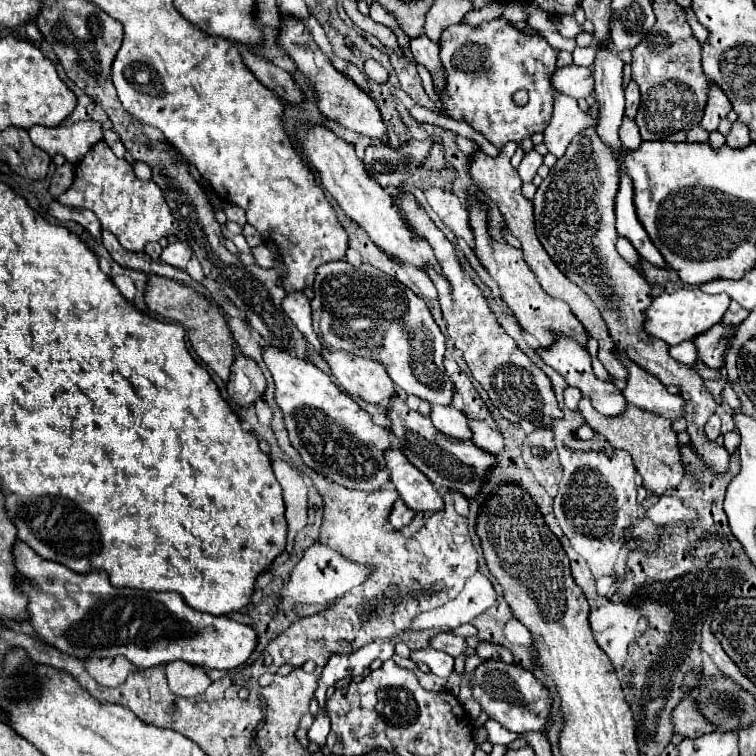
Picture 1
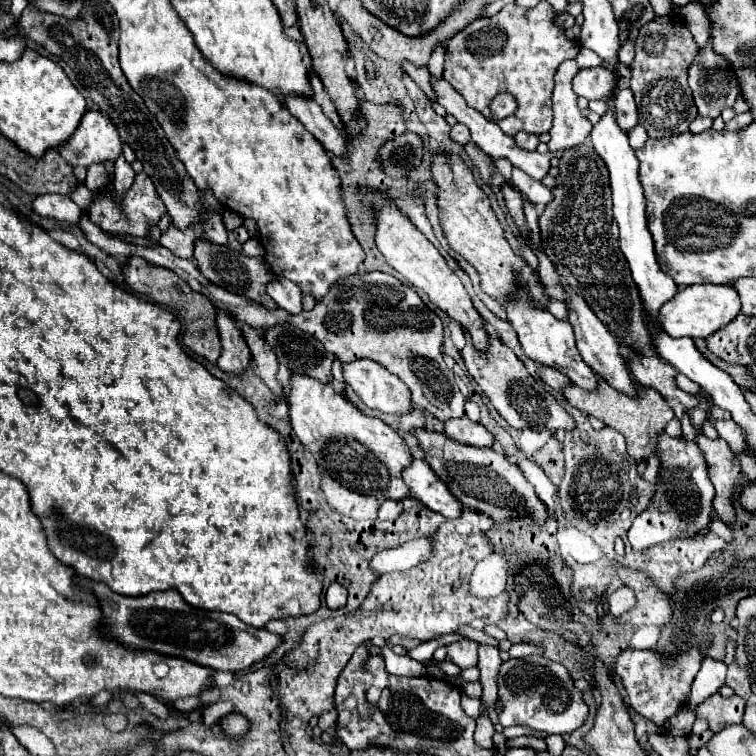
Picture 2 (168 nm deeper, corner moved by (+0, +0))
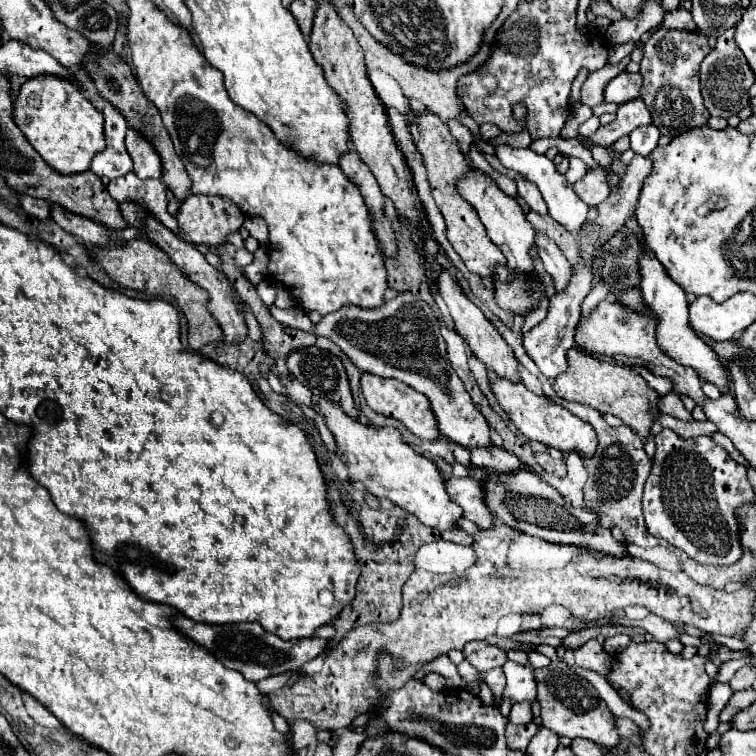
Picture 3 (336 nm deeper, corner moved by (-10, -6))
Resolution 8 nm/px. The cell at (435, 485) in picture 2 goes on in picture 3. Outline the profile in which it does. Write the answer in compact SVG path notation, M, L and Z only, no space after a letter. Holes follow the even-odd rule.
M466 476L466 478L448 478L446 492L452 502L456 502L464 510L464 518L472 520L480 528L494 526L494 514L484 508L484 494L480 486L480 478Z

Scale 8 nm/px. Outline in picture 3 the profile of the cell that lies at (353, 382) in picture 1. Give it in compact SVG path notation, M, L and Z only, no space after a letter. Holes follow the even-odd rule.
M362 374L360 388L362 388L362 394L364 394L368 406L374 412L400 420L410 432L414 432L416 436L420 436L424 440L432 440L432 438L440 436L438 426L436 426L436 418L432 418L432 410L428 410L428 400L420 392L412 390L410 386L404 386L402 382L396 382L392 378L384 380L376 374Z

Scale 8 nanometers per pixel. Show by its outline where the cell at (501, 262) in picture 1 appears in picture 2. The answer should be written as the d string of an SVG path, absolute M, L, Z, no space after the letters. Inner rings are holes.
M438 152L436 156L430 158L430 172L434 178L434 184L438 188L438 212L440 212L440 224L444 230L444 236L454 252L458 252L468 264L472 264L480 276L480 288L492 298L498 298L504 302L510 292L516 288L516 278L522 276L528 286L532 296L536 298L536 306L546 308L548 298L542 292L542 286L534 282L532 268L526 264L526 260L518 258L510 244L504 238L504 230L500 222L496 220L494 210L490 208L488 196L482 192L482 188L476 184L474 174L470 168L464 164L460 156L448 156L446 152Z

